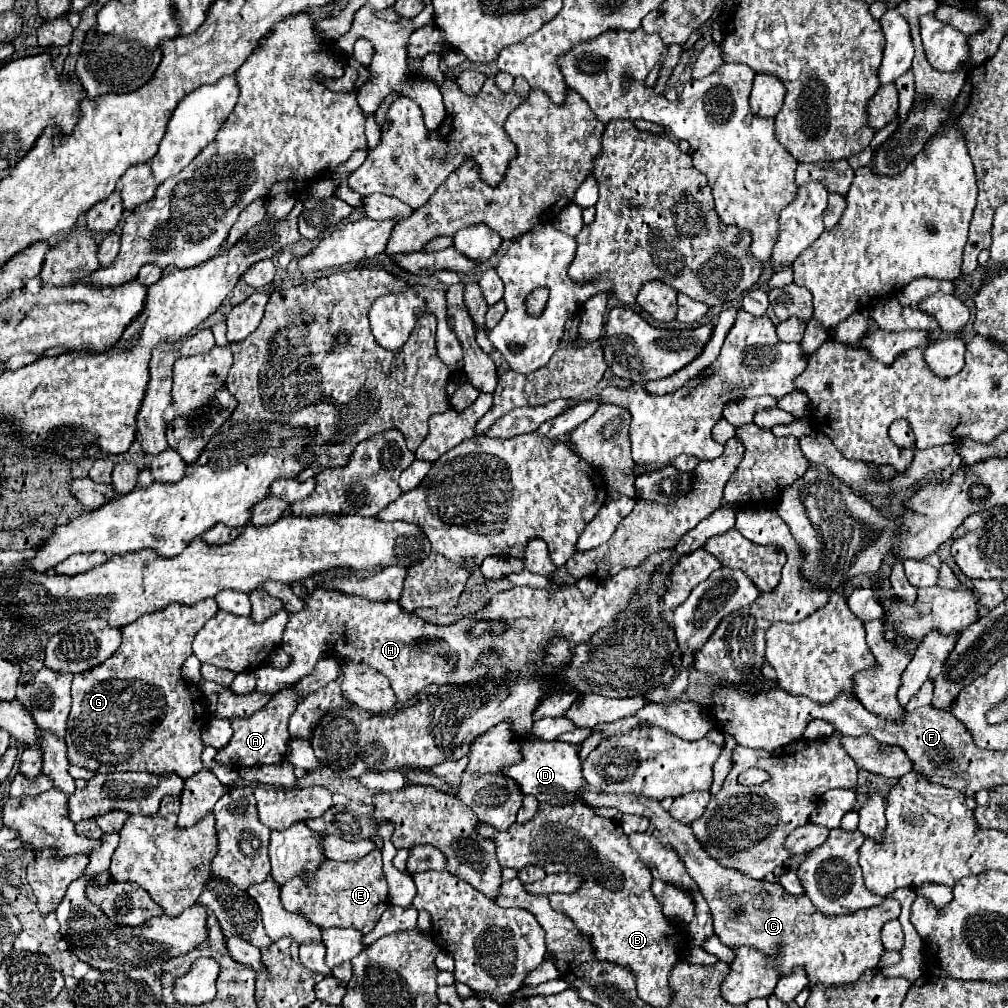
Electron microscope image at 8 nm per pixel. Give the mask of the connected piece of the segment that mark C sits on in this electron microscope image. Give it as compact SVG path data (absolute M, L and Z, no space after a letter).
M586 786L582 790L582 800L588 806L614 806L620 812L640 814L650 820L652 826L672 844L684 862L688 874L698 884L700 894L706 898L712 918L714 932L726 946L752 946L762 952L770 966L778 968L782 976L792 974L796 966L804 966L810 986L842 986L856 982L866 970L874 970L884 954L880 942L880 930L888 920L900 916L898 900L884 900L882 904L858 910L844 916L826 916L816 910L816 906L806 896L788 894L778 882L752 880L740 870L726 868L710 858L700 842L694 838L690 826L674 820L666 810L662 810L658 800L634 796L634 794L606 794Z

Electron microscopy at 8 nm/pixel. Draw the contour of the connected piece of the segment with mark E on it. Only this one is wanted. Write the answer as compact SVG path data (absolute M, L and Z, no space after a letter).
M374 848L368 856L358 862L334 862L326 860L318 878L306 886L306 882L286 882L280 894L282 906L290 912L300 912L310 918L310 922L324 928L356 928L368 934L388 904L388 886L382 872L382 852Z

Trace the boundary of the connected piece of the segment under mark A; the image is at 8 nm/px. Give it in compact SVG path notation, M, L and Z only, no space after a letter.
M322 660L316 670L312 674L308 674L306 678L302 678L300 682L296 682L292 688L286 688L286 690L280 690L278 694L274 694L270 698L270 702L256 710L252 716L248 718L234 718L230 720L232 722L232 730L234 730L234 736L232 740L218 750L214 762L216 764L232 764L232 766L262 766L262 764L278 764L284 760L284 754L286 754L286 744L290 742L290 734L288 734L288 720L290 716L294 714L300 698L324 688L328 682L332 682L332 678L338 676L338 664L336 662L330 662L330 660Z

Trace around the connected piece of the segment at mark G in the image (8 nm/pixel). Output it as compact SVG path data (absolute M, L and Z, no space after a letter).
M208 598L208 600L202 600L194 606L184 606L184 604L170 604L166 606L164 610L160 612L152 612L152 614L146 614L142 618L138 618L134 624L128 624L122 628L122 644L120 648L116 650L116 654L110 656L110 660L102 662L102 666L96 666L94 670L86 670L86 672L78 672L74 674L74 682L72 682L72 710L70 710L70 718L68 718L68 730L66 730L66 746L68 746L68 760L70 764L76 764L76 766L82 766L86 770L92 770L92 772L126 772L126 770L132 770L132 772L150 772L150 774L178 774L182 776L184 780L194 776L198 770L204 768L202 760L200 760L200 754L204 750L204 744L202 744L202 728L206 726L206 722L210 720L210 712L208 712L208 704L206 704L206 698L204 694L198 690L198 686L186 682L182 678L182 664L188 656L192 656L192 642L194 642L194 636L198 634L198 630L204 626L206 620L210 620L214 614L216 614L218 606L216 606L216 600L214 598Z

